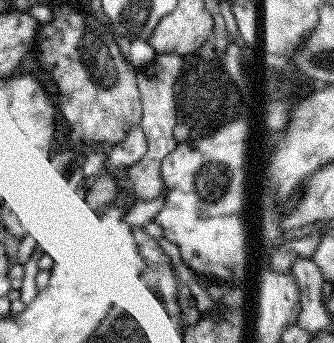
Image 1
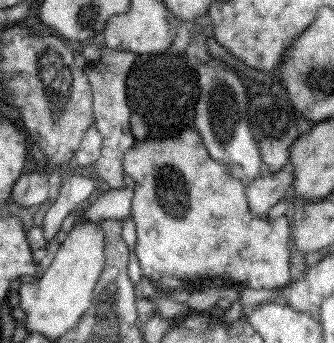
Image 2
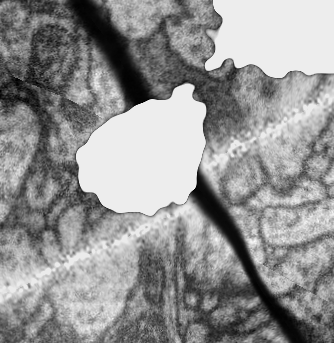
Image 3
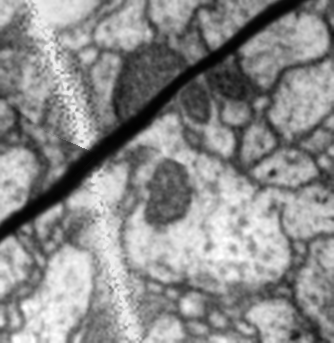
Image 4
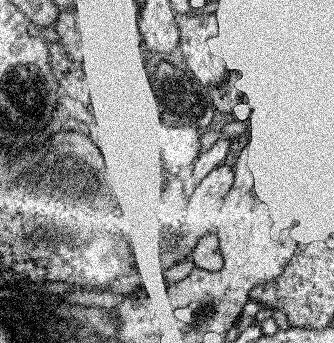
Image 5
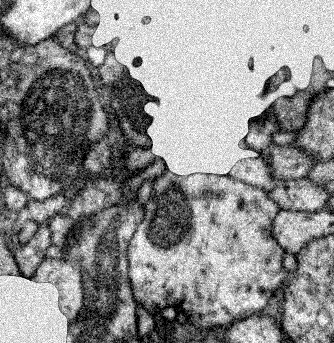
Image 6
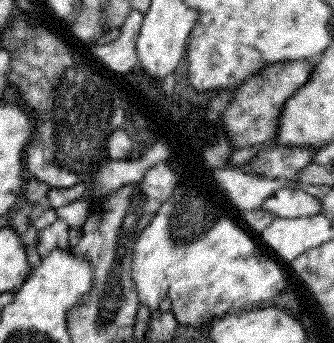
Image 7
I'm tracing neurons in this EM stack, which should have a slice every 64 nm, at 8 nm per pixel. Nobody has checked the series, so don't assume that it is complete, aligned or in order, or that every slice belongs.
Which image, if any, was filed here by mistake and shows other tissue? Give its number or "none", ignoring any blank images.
5

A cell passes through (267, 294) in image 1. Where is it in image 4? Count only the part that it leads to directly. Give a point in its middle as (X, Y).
(287, 334)

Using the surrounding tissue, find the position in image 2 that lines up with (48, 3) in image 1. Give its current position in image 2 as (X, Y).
(0, 27)

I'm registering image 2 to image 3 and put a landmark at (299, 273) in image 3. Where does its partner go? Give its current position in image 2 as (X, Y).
(323, 283)

